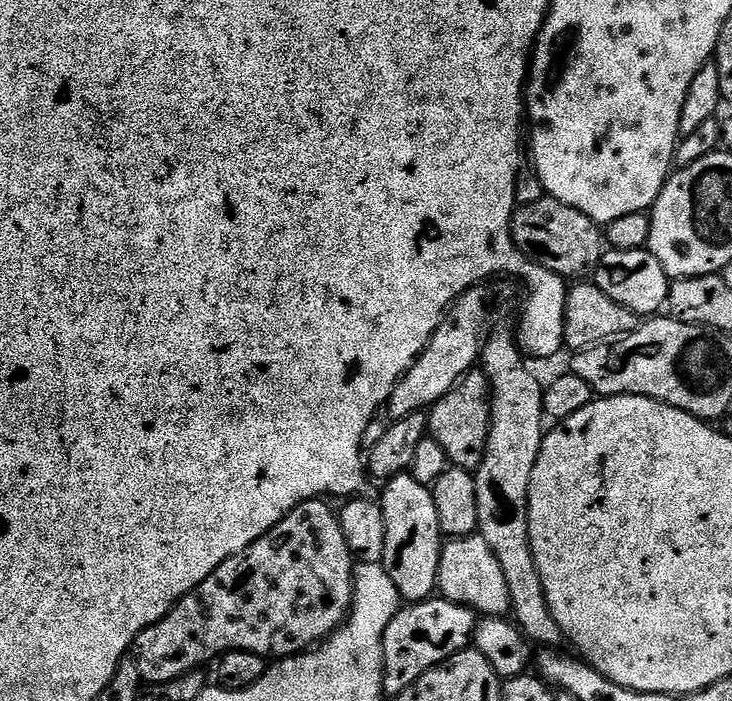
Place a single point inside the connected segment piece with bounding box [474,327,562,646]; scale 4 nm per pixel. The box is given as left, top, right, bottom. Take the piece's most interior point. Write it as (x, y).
(518, 425)

